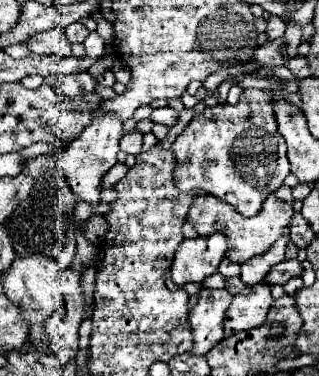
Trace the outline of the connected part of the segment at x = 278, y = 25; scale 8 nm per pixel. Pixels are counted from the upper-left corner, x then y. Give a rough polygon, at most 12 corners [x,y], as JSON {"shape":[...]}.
{"shape":[[270,17],[268,39],[278,39],[286,31],[286,21]]}

